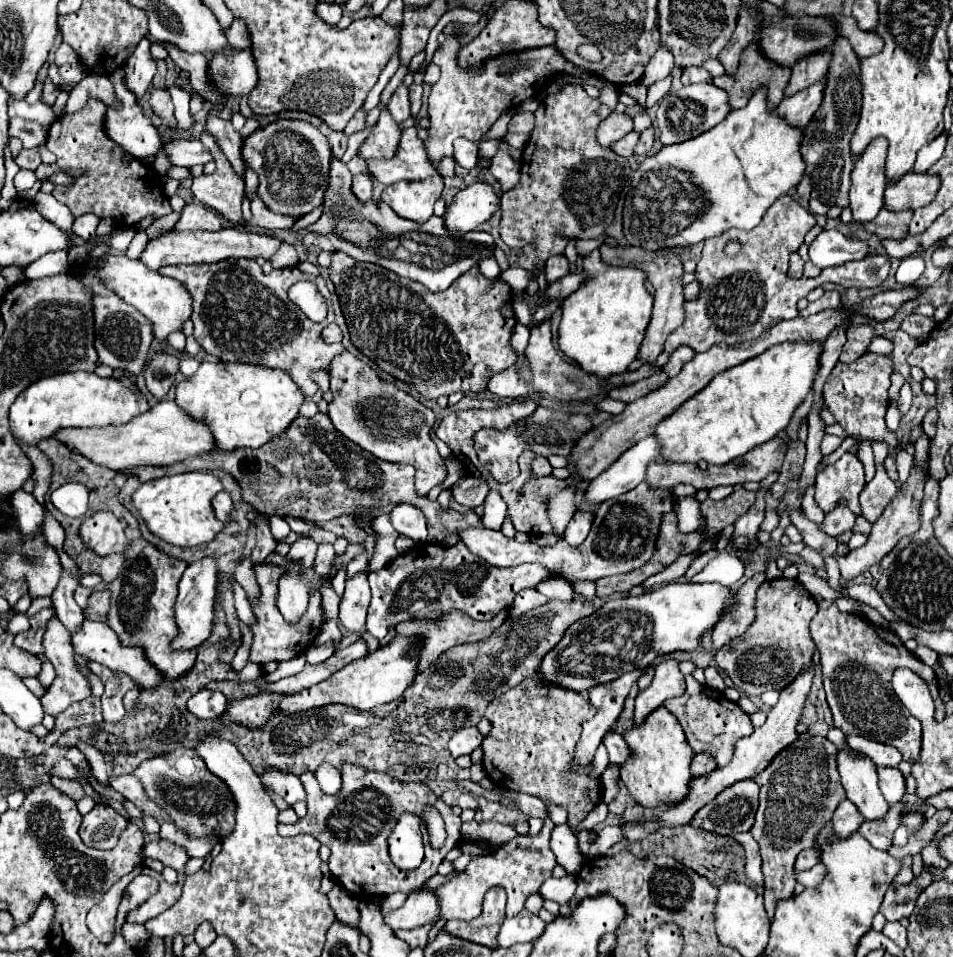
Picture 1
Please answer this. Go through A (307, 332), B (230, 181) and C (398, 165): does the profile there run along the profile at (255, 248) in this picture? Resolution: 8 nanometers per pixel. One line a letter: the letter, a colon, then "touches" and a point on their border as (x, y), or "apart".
A: touches (205, 263)
B: touches (235, 226)
C: apart

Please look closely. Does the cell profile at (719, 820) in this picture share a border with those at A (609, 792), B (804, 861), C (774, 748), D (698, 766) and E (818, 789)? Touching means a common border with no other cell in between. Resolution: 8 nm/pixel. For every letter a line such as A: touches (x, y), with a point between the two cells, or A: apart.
A: apart
B: apart
C: touches (717, 795)
D: apart
E: touches (758, 803)

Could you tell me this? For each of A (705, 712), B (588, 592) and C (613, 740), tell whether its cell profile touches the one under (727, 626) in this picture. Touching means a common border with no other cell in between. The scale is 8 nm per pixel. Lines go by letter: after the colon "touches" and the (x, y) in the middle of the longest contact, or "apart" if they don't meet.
A: apart
B: apart
C: apart

